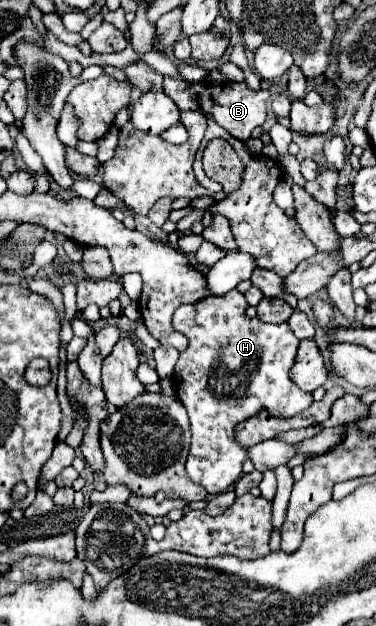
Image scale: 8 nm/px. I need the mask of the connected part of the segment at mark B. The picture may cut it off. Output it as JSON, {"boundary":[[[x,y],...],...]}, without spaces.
{"boundary":[[[168,75],[164,77],[164,93],[170,95],[182,111],[198,111],[212,117],[220,127],[240,141],[248,141],[252,129],[266,121],[266,101],[270,97],[268,91],[252,91],[246,83],[214,83],[210,77],[200,83],[188,83]]]}

